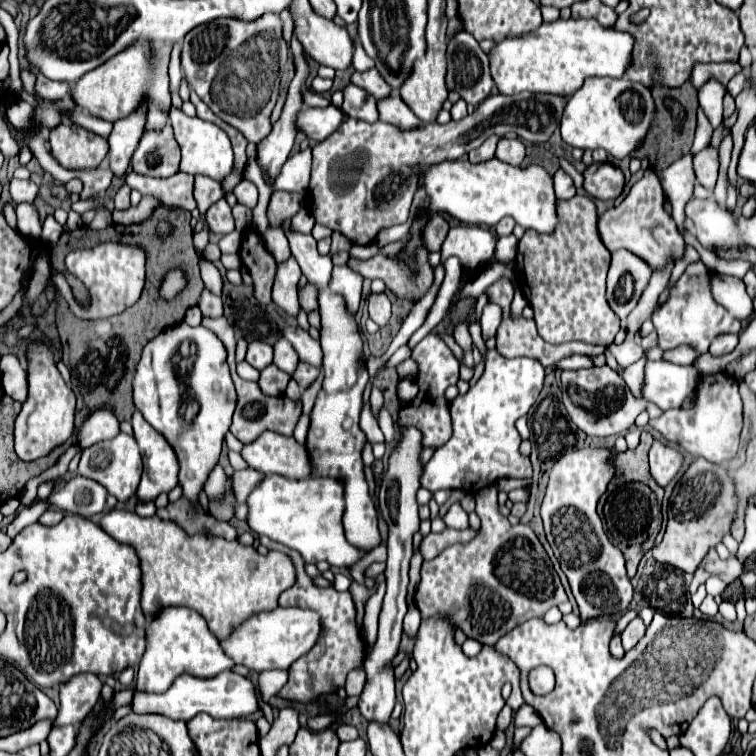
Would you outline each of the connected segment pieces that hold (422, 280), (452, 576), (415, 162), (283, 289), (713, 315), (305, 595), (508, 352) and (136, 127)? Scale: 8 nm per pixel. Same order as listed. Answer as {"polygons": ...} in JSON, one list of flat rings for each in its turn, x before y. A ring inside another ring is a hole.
{"polygons":[[[418,208,416,214,414,214,414,220,412,220,412,228,410,228,410,234,406,236,404,240,404,246,398,254,394,256,386,256,386,254,376,254,372,256,370,260,356,260,356,258,350,258,348,264,354,266,354,270,358,270,364,278,370,278,370,280,382,280,386,284,386,288,396,296,396,298,402,298,402,300,410,300,410,302,418,302,420,298,424,298,424,294,430,290,430,286,434,284,434,268,430,266,428,262,428,256,430,256,430,250,426,248,424,244,424,228,426,228,426,222,432,218,432,212,428,208]],[[488,486,476,492,475,512,482,518,480,534,470,544,454,544,440,552,434,560,422,564,422,578,414,594,414,604,422,612,422,618,434,614,450,614,456,628,462,628,468,638,476,638,482,644,496,644,504,634,508,634,518,624,530,618,542,618,552,606,566,602,568,596,556,578,552,562,538,542,536,534,526,524,512,526,506,516,498,510,498,488],[518,588,530,588,530,596]],[[494,94,488,96,472,114,458,122,448,124,420,124,412,130,398,130,386,122,362,122,356,118,348,118,340,130,336,130,330,138,318,142,312,148,312,174,310,174,310,212,318,224,324,224,332,230,344,234,352,244,366,246,370,244,382,228,390,228,396,224,404,224,410,218,412,198,418,190,418,178,430,166,442,164,446,160,460,160,470,150,478,148,490,136,504,136,506,132,516,132,522,140,528,142,546,142,556,126,560,124,564,112,566,98,554,98,550,94]],[[292,256,286,262,278,262,274,288,272,288,272,300,292,316,298,314,298,306,300,306,298,292,296,292,296,284,300,276,302,276,300,266]],[[702,260,688,264,686,272,680,276,678,284,674,286,668,302,662,304,652,314,652,322,658,332,658,346,662,350,690,344,690,346,698,348,700,352,708,352,708,346,716,338,716,334,728,334,728,332,740,334,740,330,742,330,740,320,736,320,724,306,720,306,714,300,712,288,710,288,710,278,712,278,712,270,708,270]],[[262,536,260,542,268,550,288,552,296,564,296,584,280,594,278,604,312,608,322,614,322,638,318,638,318,646,314,646,314,650,310,650,310,654,304,654,302,658,298,658,298,662,294,662,294,666,290,666,290,680,280,690,282,698,290,698,290,700,298,700,298,702,314,702,316,698,320,698,328,692,334,692,334,686,344,686,348,670,362,666,362,662,364,662,364,642,362,642,360,630,356,628,356,622,354,622,356,608,352,602,352,594,336,592,332,588,318,588,314,584,314,580,306,574,302,556,298,556,294,550,284,548,278,542,272,542,266,536]],[[506,308,506,314,504,314,504,318,502,318,502,324,500,324,500,328,498,328,496,340,498,340,498,352,502,352,506,358,522,358,522,356,528,356,528,358,538,360,542,366,550,366,550,364,556,364,558,360,566,358,566,356,572,356,572,354,596,356,596,354,602,354,602,352,604,352,606,365,620,374,624,371,613,358,611,352,607,348,604,348,604,346,596,346,596,344,588,344,588,342,566,342,566,344,562,344,562,346,546,344,546,342,538,336,536,324,534,324,532,320,524,320,524,318,520,318,520,320,510,320,508,308]],[[142,102,142,106,138,106,132,114,114,122,114,130,108,136,108,144,110,144,108,162,114,178,124,178,130,168,132,154,138,148,142,134,146,132,146,112,148,106,146,102]]]}

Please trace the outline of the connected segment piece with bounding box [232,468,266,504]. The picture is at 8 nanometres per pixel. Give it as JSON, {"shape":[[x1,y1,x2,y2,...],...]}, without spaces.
{"shape":[[246,468,240,472,232,474,232,486,234,486,234,496,240,504,244,504,250,496,250,492,264,480,266,476,254,468]]}

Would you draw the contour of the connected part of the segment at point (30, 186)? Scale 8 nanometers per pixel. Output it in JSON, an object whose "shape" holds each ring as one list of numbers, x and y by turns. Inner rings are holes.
{"shape":[[12,178,10,194,12,194,12,202,14,204,34,202,36,194,38,194,38,186,32,180,16,180,16,178]]}

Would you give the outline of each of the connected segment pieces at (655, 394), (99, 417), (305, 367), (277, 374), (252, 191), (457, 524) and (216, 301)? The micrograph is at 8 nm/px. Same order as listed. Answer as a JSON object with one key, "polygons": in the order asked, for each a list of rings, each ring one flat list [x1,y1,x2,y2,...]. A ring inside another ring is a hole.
{"polygons":[[[668,360,648,362,642,396,662,410,680,408,690,388,698,384,698,370,694,366,678,366]],[[98,410,98,414,90,414,90,418,82,424,80,430,80,448,112,440,120,434,120,422,108,410]],[[300,362,298,370,294,372,294,376,292,376,292,378,298,382,300,390,304,392,304,390,306,390,306,388,310,388,310,384,318,378,318,374,320,374,320,370,318,370,318,368,314,368,314,366,310,366,310,364]],[[272,363,260,372,258,384,264,392,274,394,274,396,282,396,290,379,289,374]],[[242,180,236,188,234,188,234,194,238,198,240,204,246,204,246,206,256,206,256,200,258,200,258,188,254,186,254,182,250,180]],[[446,514,444,516,446,526,450,528,458,528,458,530,466,530,468,528,468,514]],[[204,290,202,298,200,298,200,310,204,316,208,318,218,318,224,316,224,306,222,306,222,298,210,294,208,290]]]}

